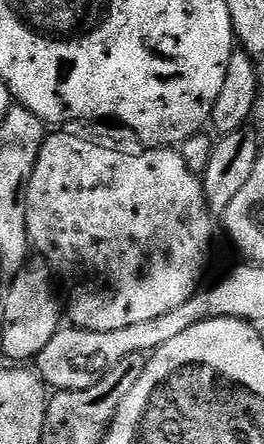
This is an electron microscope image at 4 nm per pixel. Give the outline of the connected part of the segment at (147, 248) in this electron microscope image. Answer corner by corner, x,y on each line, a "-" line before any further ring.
52,131
44,138
44,146
38,155
38,163
34,163
34,175
30,175
30,183
26,191
26,227
28,228
28,244
39,256
47,259
57,270
65,269
76,276
80,286
76,289
76,298
70,301
71,324
77,329
86,331
122,331
122,327
130,327
137,323
146,323
157,315
166,315
166,311
174,311
181,303
186,303
202,288
200,281
208,269
208,256
212,253
212,220
214,214
209,209
207,197
203,191
203,183
197,174
190,171
183,155
172,147
148,147
145,153
119,153
116,149
107,149
96,141
87,141
76,133
68,131

